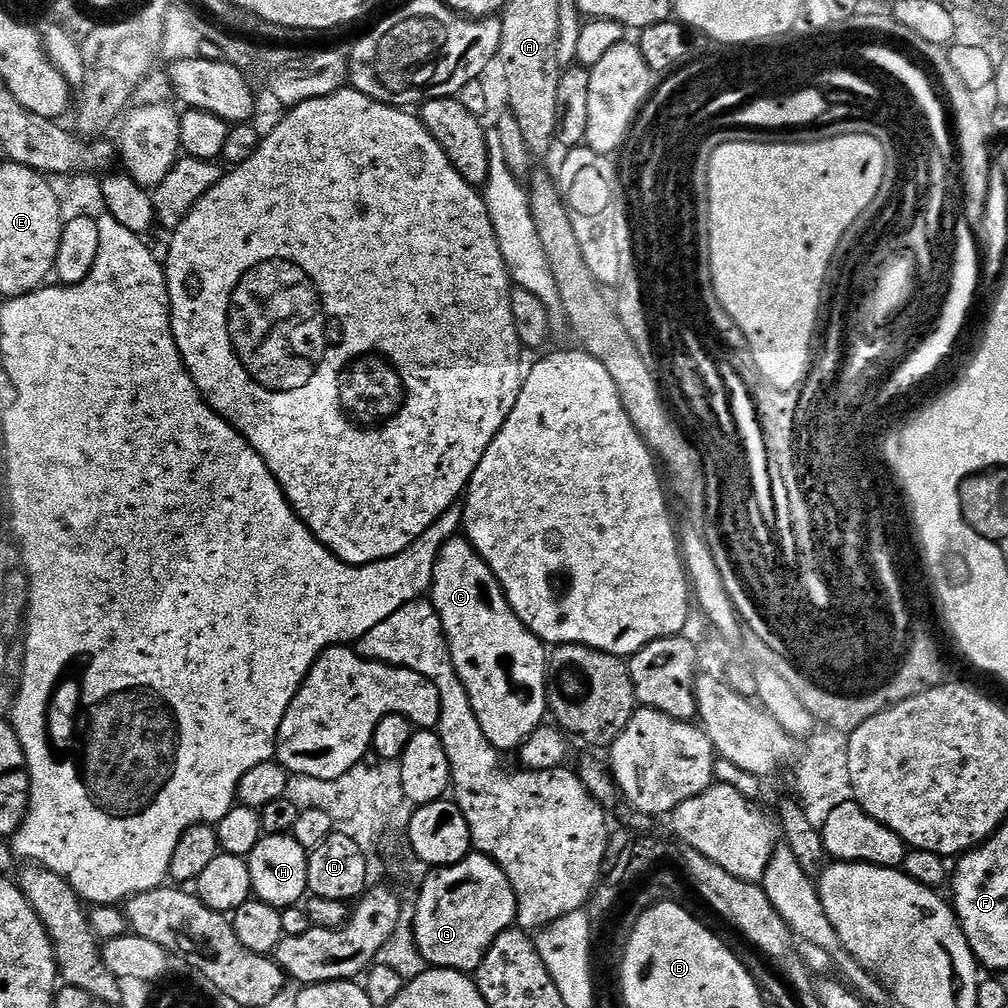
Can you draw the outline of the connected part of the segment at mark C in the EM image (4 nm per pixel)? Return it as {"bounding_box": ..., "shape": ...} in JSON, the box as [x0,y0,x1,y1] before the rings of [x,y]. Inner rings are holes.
{"bounding_box":[430,538,548,748],"shape":[[[467,538],[448,540],[438,554],[432,575],[430,599],[444,627],[444,639],[452,655],[452,665],[468,695],[472,713],[478,718],[480,729],[493,748],[517,748],[528,735],[545,723],[548,712],[548,657],[545,645],[516,617],[504,589],[486,561],[477,554]]]}

